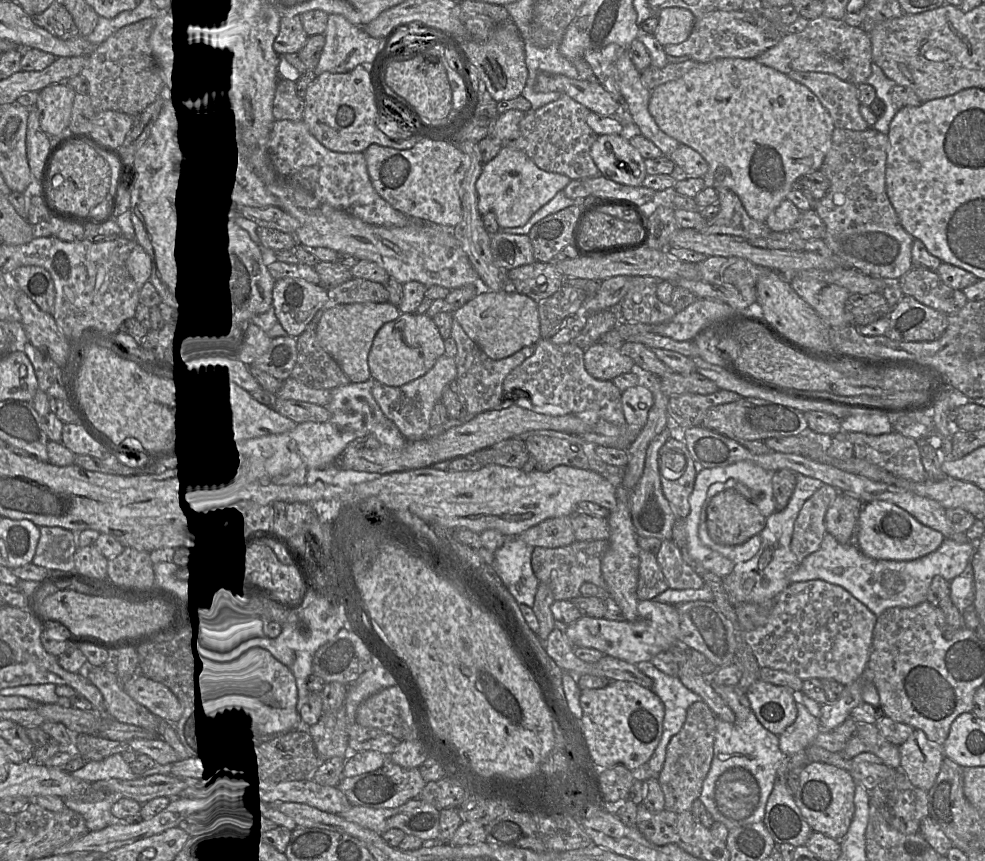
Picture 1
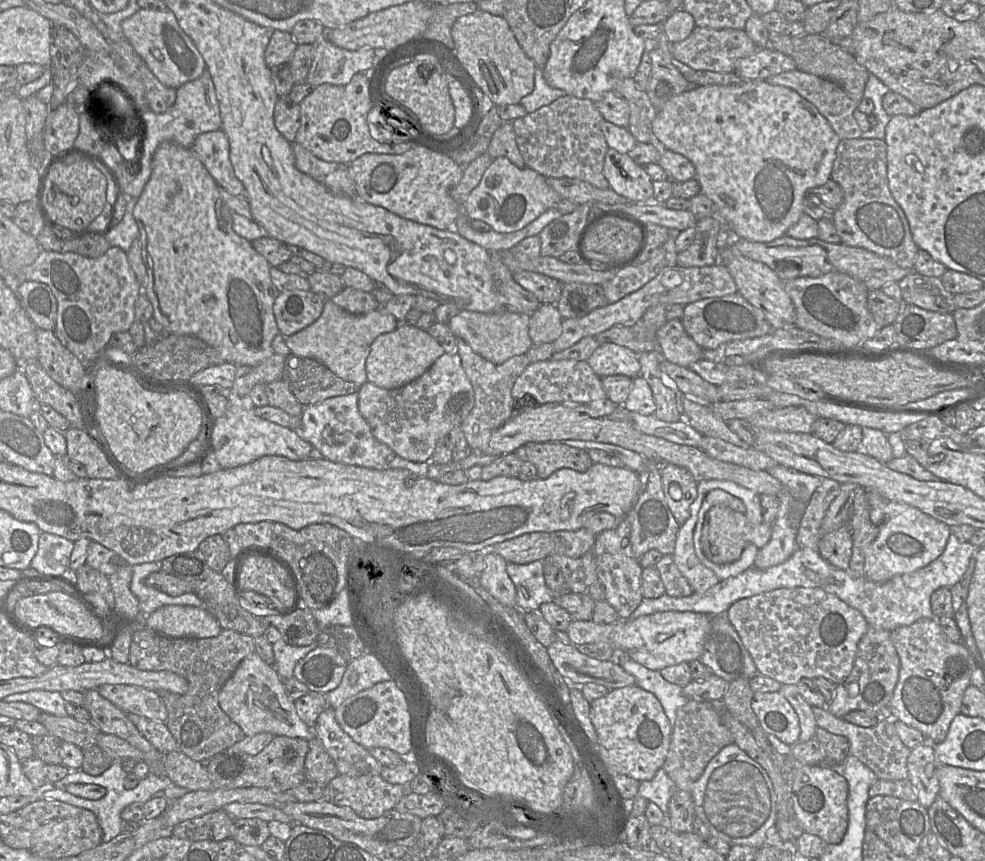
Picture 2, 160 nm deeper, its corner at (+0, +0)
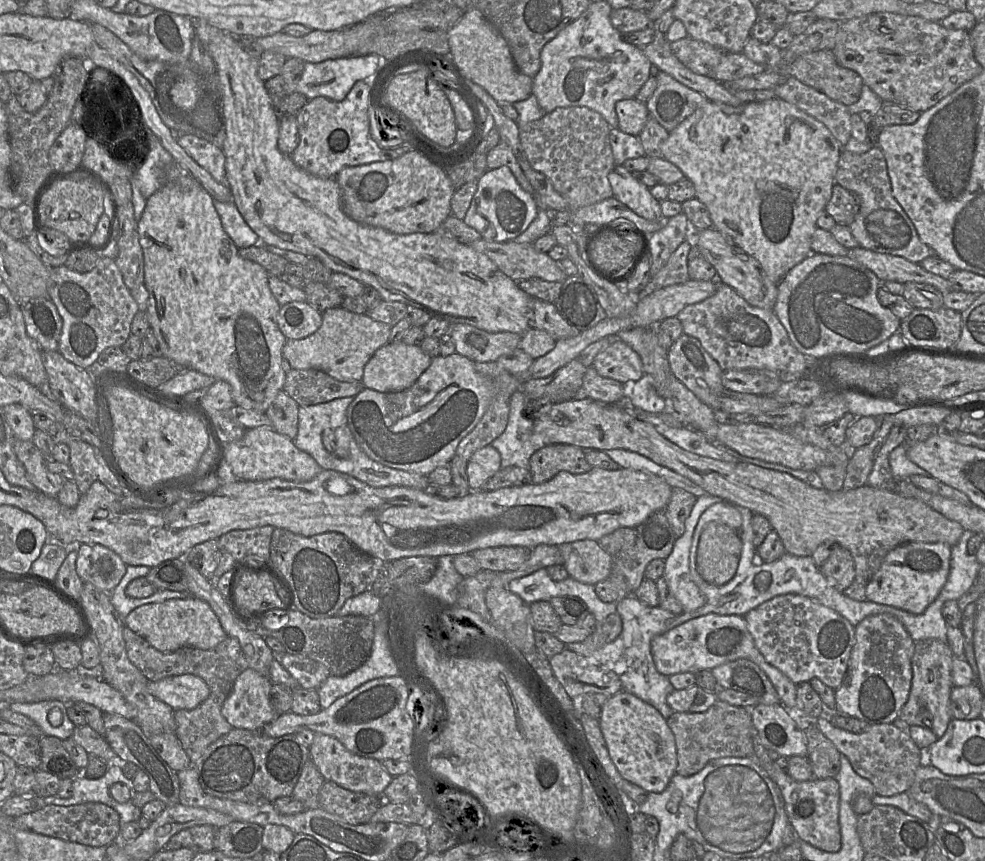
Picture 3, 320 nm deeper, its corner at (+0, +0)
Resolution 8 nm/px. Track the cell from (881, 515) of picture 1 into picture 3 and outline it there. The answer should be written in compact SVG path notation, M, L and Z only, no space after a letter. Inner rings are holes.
M909 542L892 549L865 586L866 599L912 614L922 614L937 598L950 571L951 546L943 542Z

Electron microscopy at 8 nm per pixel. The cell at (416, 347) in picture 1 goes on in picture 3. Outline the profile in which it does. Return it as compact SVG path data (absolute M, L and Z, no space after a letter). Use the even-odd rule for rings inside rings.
M402 340L390 342L379 348L364 367L364 388L381 393L401 392L411 387L429 367L432 358L417 345L405 344Z

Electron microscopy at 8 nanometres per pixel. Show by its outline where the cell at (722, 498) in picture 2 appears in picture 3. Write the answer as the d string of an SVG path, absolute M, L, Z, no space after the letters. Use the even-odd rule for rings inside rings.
M723 500L710 505L701 514L693 533L692 544L689 553L689 568L690 568L691 579L692 579L692 570L696 570L697 572L695 550L697 554L700 534L704 526L712 521L722 522L727 526L729 526L730 528L739 531L742 525L742 516L735 505Z

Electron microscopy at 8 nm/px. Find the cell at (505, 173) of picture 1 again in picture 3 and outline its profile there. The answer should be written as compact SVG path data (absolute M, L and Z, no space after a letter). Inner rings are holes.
M507 166L488 169L478 180L477 190L463 221L477 230L483 239L495 242L513 240L534 220L539 208L534 195L526 192Z

